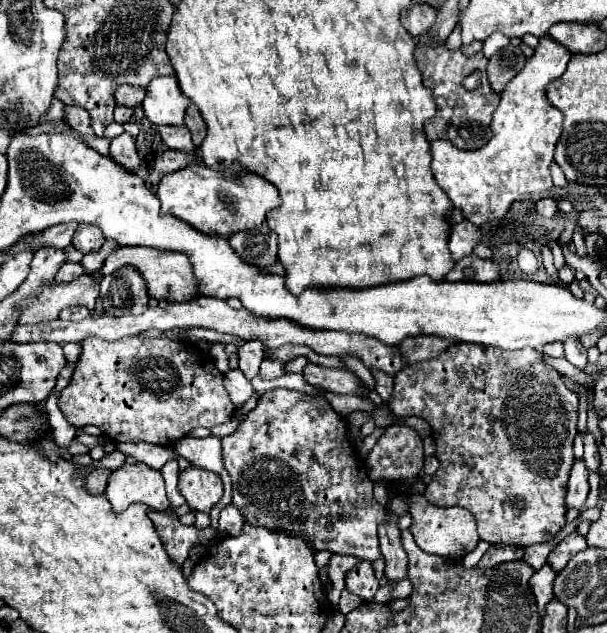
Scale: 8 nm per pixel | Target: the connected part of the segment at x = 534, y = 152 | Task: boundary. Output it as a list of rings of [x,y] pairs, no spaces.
[[[548,35],[540,37],[540,43],[536,47],[536,53],[526,61],[524,69],[506,85],[502,91],[502,99],[498,109],[494,111],[494,137],[476,151],[462,151],[456,149],[450,141],[432,141],[432,173],[438,185],[446,191],[446,195],[452,199],[456,209],[462,209],[462,215],[466,221],[472,221],[474,225],[484,225],[492,219],[502,219],[514,201],[518,201],[522,195],[528,193],[542,193],[552,189],[552,177],[550,177],[550,165],[554,161],[554,147],[558,137],[562,135],[562,113],[554,109],[546,99],[546,85],[552,83],[556,77],[560,77],[566,71],[566,65],[570,61],[570,53],[566,47],[552,41]]]

